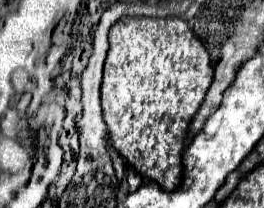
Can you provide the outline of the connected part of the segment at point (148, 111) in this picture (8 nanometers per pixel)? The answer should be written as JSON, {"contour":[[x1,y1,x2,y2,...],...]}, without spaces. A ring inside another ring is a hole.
{"contour":[[122,17,110,29,108,39,110,51,104,63,102,109,110,143,142,177,156,181,166,191,174,191,184,177,182,153,190,121,213,81,210,55,190,25,178,17]]}

